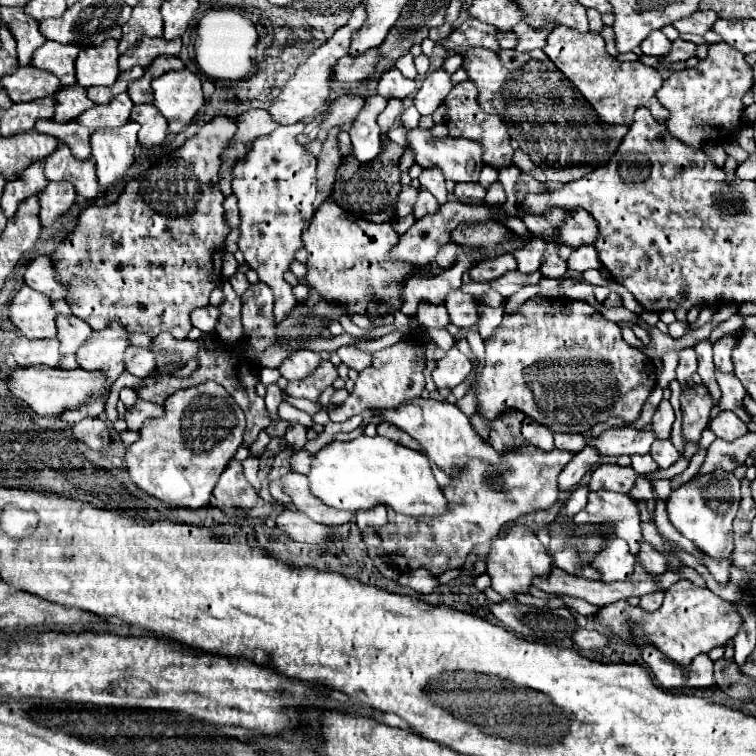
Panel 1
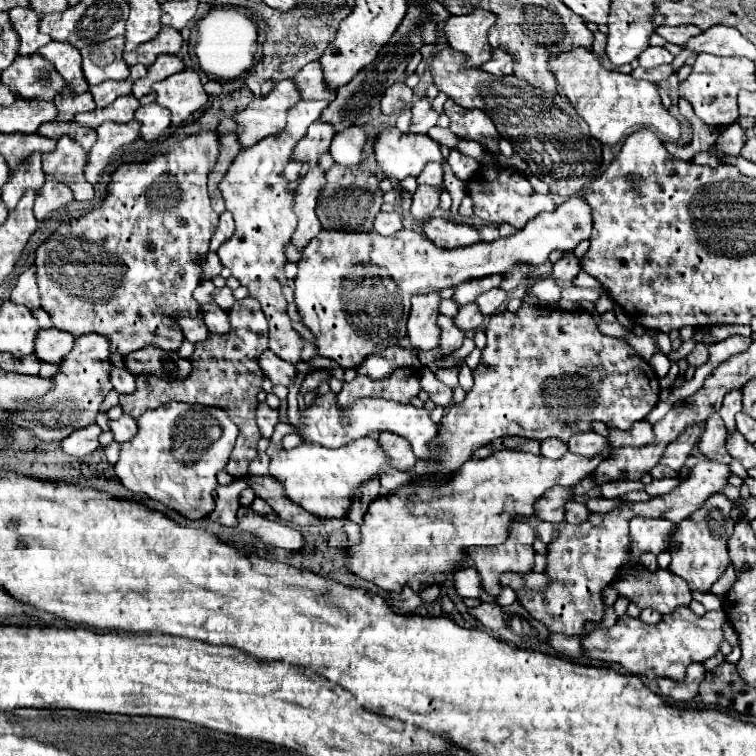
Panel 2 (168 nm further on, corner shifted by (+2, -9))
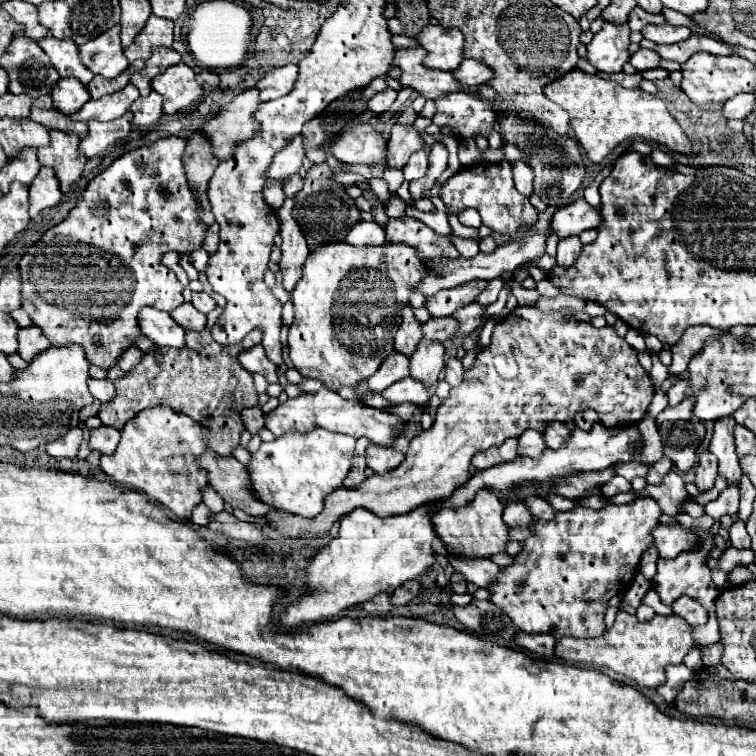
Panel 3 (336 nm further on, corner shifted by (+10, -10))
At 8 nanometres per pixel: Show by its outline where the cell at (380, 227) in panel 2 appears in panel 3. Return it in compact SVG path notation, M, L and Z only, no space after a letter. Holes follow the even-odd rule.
M356 222L344 238L346 244L352 246L382 246L384 244L384 228L376 222Z

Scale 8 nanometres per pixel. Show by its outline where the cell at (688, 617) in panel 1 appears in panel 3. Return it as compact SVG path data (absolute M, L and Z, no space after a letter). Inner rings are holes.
M618 612L612 628L600 638L560 638L556 642L554 654L566 662L598 664L628 676L638 686L656 688L664 684L664 668L668 664L680 664L684 656L692 650L694 640L690 636L690 626L680 616L654 616L650 622L638 622L636 616Z

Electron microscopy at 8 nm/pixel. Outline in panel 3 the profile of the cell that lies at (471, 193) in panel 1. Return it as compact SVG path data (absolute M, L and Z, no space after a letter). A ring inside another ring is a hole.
M462 210L462 212L458 214L458 220L460 220L460 224L470 226L470 228L480 228L480 226L482 226L480 214L478 214L476 210Z

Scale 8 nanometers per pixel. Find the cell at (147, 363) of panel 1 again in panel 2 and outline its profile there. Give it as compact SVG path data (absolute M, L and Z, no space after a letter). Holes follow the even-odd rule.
M126 367L112 369L112 385L120 393L132 393L136 389L136 375L130 373Z

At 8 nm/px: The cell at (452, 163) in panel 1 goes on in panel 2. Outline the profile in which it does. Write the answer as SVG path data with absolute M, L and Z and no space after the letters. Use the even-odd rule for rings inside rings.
M396 127L384 129L378 135L376 161L390 181L418 177L430 161L444 165L440 147L434 139L428 135L402 133Z

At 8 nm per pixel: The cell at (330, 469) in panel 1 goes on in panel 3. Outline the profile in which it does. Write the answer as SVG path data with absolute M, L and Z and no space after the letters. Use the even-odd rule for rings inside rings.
M316 428L306 434L292 432L276 438L274 442L262 442L246 464L250 476L248 490L252 490L256 500L268 506L302 518L316 518L324 508L324 498L344 482L354 456L354 444L354 438L328 432L324 428Z

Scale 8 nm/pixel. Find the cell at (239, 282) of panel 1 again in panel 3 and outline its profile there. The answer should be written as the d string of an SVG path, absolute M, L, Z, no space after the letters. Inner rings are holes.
M206 292L192 294L192 304L194 304L202 314L208 314L210 310L214 310L214 308L216 308L216 302L214 302Z

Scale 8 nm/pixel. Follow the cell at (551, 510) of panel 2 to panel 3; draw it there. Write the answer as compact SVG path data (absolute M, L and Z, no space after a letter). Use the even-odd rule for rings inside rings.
M522 502L506 504L502 518L504 518L504 524L510 526L510 528L514 528L514 526L532 526L532 522L534 522L532 514L528 512L528 508Z

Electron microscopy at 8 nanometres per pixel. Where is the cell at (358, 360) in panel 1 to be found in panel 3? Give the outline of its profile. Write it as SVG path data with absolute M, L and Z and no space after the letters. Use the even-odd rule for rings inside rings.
M390 354L382 364L380 368L376 370L376 374L372 374L372 378L366 380L368 388L372 392L382 392L384 388L388 388L390 384L406 378L410 374L410 360L404 358L402 354Z

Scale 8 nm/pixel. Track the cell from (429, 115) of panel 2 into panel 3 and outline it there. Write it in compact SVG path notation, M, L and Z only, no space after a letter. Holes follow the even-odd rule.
M394 124L390 140L388 140L388 160L386 160L386 164L390 168L404 168L410 154L420 150L422 146L424 146L424 140L416 132L416 128L406 128L406 126Z

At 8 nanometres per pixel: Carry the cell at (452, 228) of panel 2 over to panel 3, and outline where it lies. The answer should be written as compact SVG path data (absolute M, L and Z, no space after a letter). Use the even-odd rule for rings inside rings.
M400 218L400 220L388 220L386 226L386 244L408 244L418 250L418 258L458 258L458 250L450 240L436 234L432 228L428 228L424 222L414 218Z

